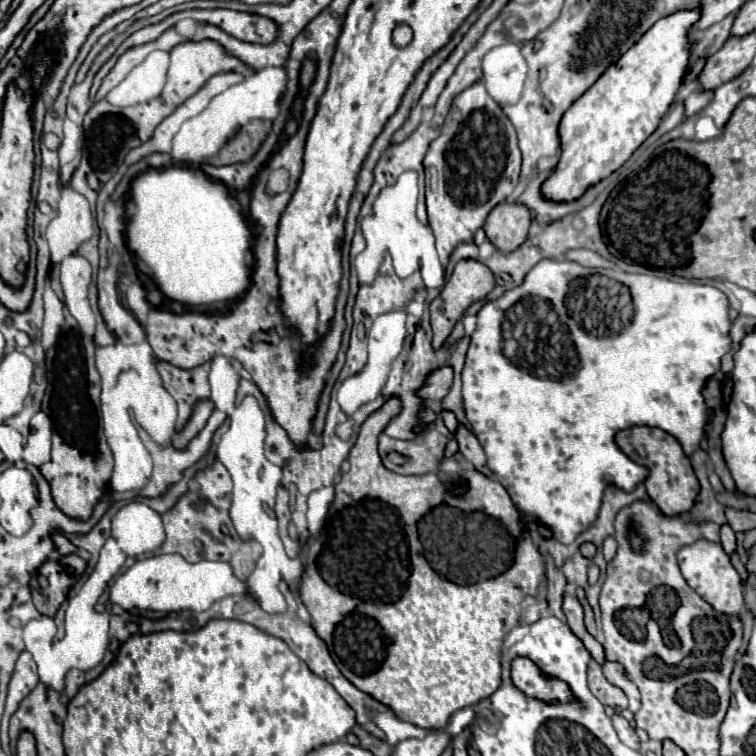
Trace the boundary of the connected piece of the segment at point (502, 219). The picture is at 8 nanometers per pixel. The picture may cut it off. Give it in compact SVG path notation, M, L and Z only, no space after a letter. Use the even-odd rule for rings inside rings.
M501 202L491 210L483 228L501 252L511 252L527 240L531 220L533 214L527 206L519 202Z

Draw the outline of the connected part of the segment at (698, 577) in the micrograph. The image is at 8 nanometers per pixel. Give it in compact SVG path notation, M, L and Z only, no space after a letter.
M697 540L691 546L685 546L677 552L679 568L683 572L683 578L687 584L705 600L709 602L717 612L739 616L743 610L743 582L737 574L737 570L731 564L729 554L723 550L721 544L709 542L709 540Z

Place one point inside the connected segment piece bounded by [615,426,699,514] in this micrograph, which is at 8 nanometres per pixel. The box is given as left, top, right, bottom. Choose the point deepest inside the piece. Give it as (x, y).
(672, 485)

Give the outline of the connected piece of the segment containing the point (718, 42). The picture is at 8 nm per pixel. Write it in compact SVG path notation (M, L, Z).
M729 14L729 16L723 18L721 22L717 22L717 24L709 26L707 30L699 32L699 34L697 34L697 42L693 44L691 56L693 56L693 58L699 58L699 56L707 58L707 56L715 54L715 52L727 42L727 38L731 36L729 30L731 30L731 26L733 26L733 18L735 18L735 16L737 16L737 14Z

